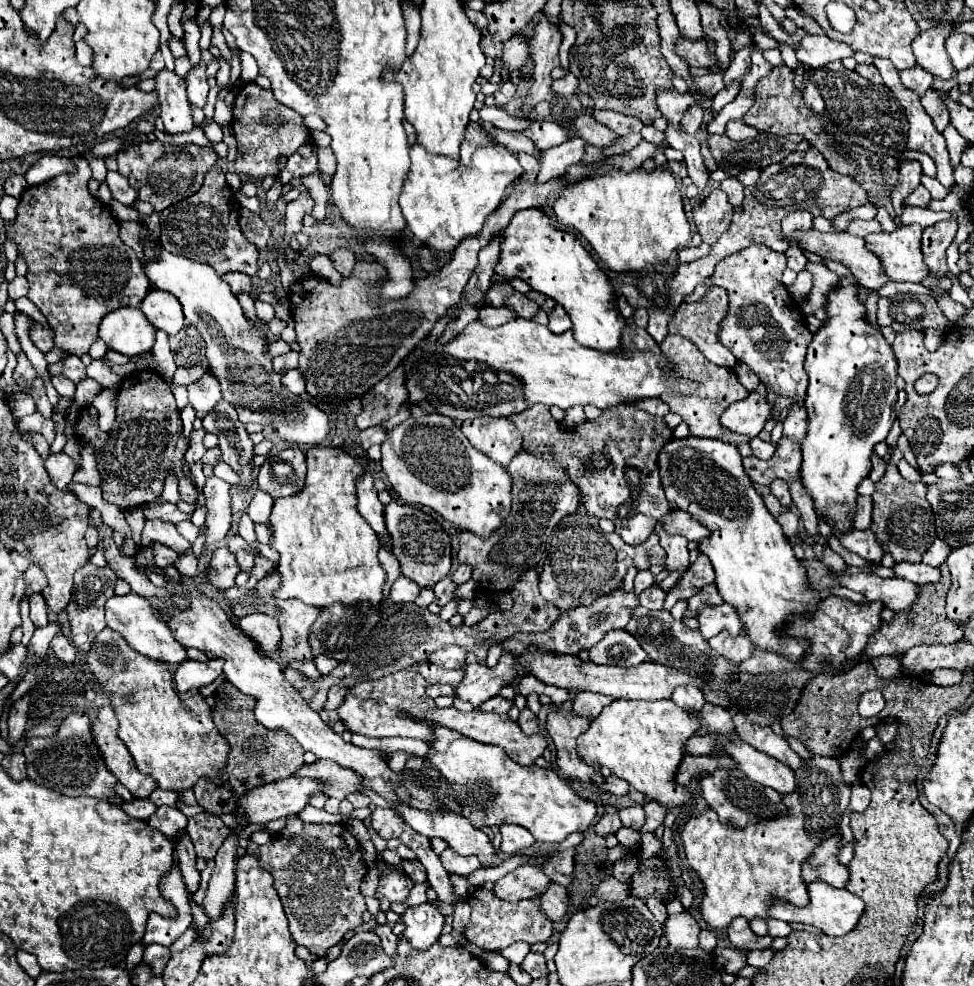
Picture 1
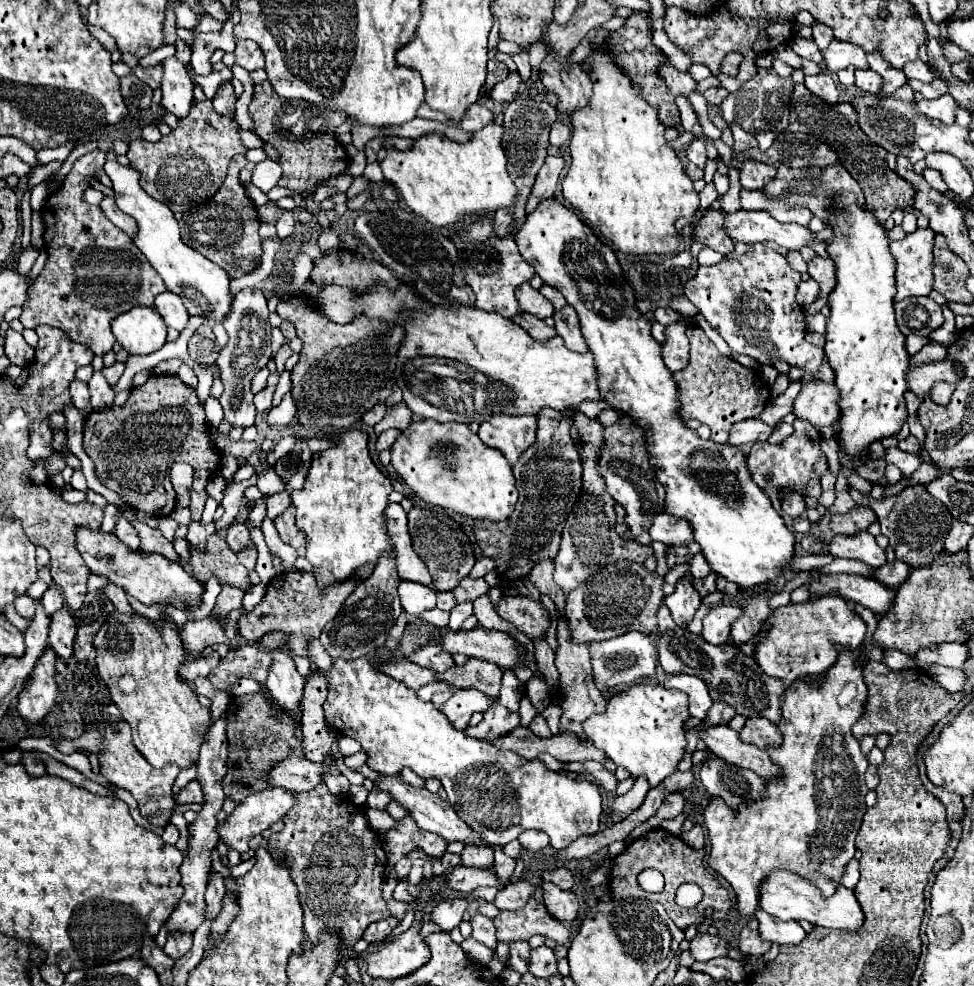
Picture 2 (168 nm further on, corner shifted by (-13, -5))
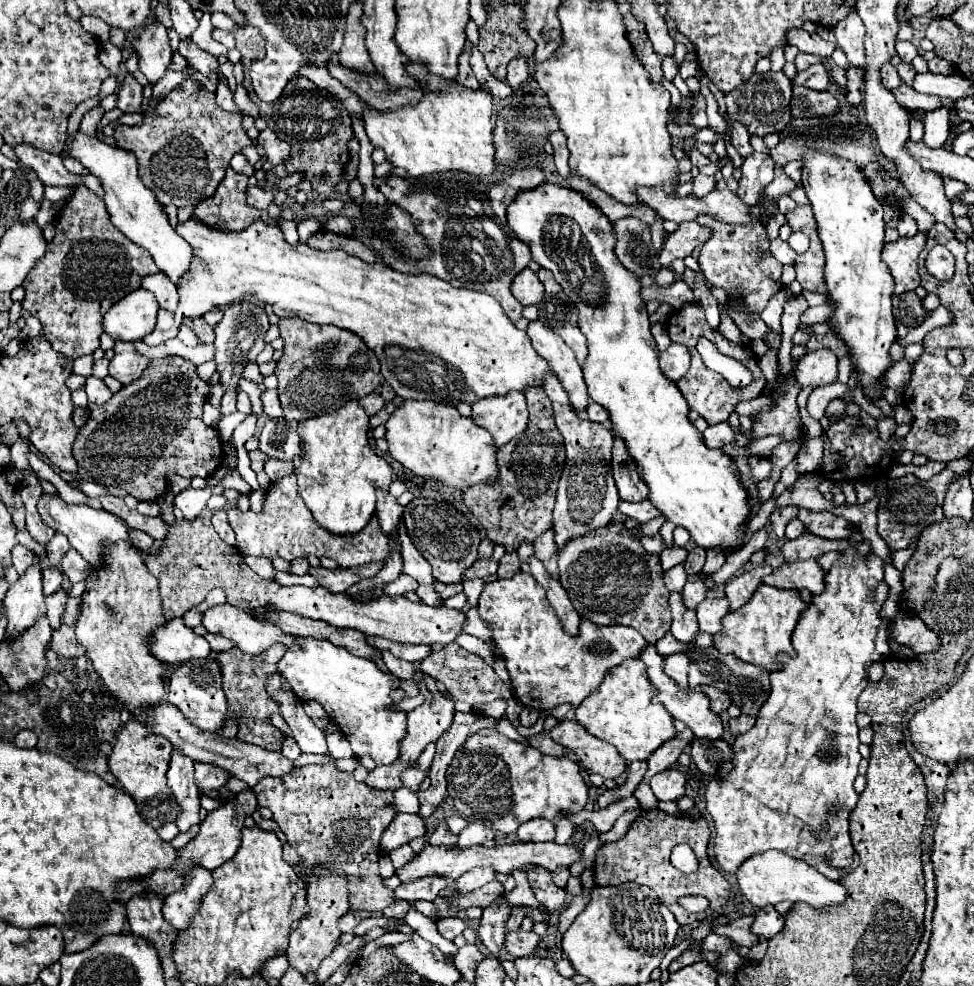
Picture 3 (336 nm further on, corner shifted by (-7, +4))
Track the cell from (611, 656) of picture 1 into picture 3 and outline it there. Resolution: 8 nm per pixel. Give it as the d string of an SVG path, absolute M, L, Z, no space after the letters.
M517 571L509 579L495 579L487 583L479 597L479 615L493 631L507 673L511 677L515 699L529 709L549 711L561 703L577 707L585 695L593 693L601 677L611 667L625 659L639 657L645 639L633 627L609 625L601 627L589 619L581 619L579 635L565 633L559 617L545 597L545 589L527 571Z

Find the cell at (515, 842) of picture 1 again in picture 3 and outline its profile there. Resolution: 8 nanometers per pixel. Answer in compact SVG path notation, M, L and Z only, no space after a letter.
M531 819L523 823L517 831L519 841L553 841L555 839L555 823L549 819Z

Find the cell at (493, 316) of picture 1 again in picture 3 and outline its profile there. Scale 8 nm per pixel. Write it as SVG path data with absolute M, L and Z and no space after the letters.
M531 321L527 335L535 351L549 363L561 387L567 391L569 405L573 407L573 411L585 411L589 405L589 395L583 381L581 365L577 363L573 349L567 347L565 341L553 331L549 331L549 327L545 327L541 321Z

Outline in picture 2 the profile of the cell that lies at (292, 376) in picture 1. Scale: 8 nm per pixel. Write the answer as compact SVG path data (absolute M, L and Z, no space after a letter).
M289 392L283 396L281 404L271 408L269 414L267 414L267 422L271 428L281 428L281 426L287 426L293 418L295 418L295 412L297 412L297 404L293 400L295 396Z

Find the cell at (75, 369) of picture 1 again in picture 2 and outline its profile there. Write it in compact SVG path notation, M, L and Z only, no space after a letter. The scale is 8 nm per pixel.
M99 370L93 372L93 376L87 384L89 384L89 392L91 392L91 404L95 410L105 410L105 408L113 406L115 394Z

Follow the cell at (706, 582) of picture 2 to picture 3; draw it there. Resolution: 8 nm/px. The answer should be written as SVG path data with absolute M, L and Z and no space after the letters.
M687 581L687 585L683 587L681 591L681 597L683 597L683 605L687 609L695 609L703 599L705 599L705 585L703 581Z

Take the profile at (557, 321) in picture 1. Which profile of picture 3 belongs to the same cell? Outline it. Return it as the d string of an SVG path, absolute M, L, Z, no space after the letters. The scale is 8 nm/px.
M545 293L537 309L539 309L539 321L545 323L545 327L549 327L553 333L557 333L575 351L577 361L583 363L587 357L587 339L577 325L579 311L575 303L565 293L557 295Z

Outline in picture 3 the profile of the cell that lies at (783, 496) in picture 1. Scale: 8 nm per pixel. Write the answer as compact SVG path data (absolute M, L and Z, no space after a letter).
M789 505L789 507L783 507L783 509L775 509L775 511L771 513L771 527L773 527L777 539L785 539L785 525L787 525L791 519L797 517L797 511L799 511L797 507Z

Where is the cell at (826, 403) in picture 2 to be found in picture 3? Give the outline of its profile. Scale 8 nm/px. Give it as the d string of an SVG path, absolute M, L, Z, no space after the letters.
M831 349L809 351L799 359L797 365L797 383L801 387L821 387L837 379L837 357Z

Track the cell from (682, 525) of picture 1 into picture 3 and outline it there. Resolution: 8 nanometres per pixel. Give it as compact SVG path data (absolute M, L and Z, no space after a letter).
M645 499L645 501L639 501L639 503L627 503L627 501L621 501L619 503L619 511L625 515L625 517L633 517L637 519L639 523L647 523L649 519L655 519L659 515L659 511Z

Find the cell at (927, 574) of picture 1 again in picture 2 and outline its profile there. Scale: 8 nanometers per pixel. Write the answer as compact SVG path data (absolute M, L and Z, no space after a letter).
M895 560L895 562L887 562L883 564L877 572L875 572L875 580L887 584L887 586L899 586L907 580L907 576L911 574L911 566L901 562L901 560Z

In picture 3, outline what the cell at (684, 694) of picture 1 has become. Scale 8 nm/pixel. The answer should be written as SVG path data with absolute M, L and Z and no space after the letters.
M673 653L665 657L665 667L663 667L665 675L669 675L681 687L687 687L687 669L689 669L689 659L685 653Z

